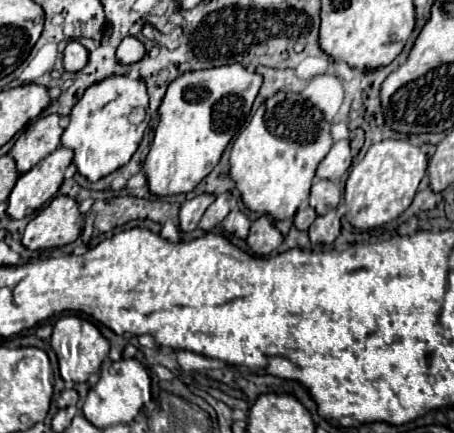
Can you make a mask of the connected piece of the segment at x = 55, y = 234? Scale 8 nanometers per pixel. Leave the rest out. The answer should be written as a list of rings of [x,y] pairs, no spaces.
[[[57,195],[35,219],[31,219],[23,233],[23,245],[29,251],[53,249],[73,243],[83,229],[83,215],[73,197]]]

